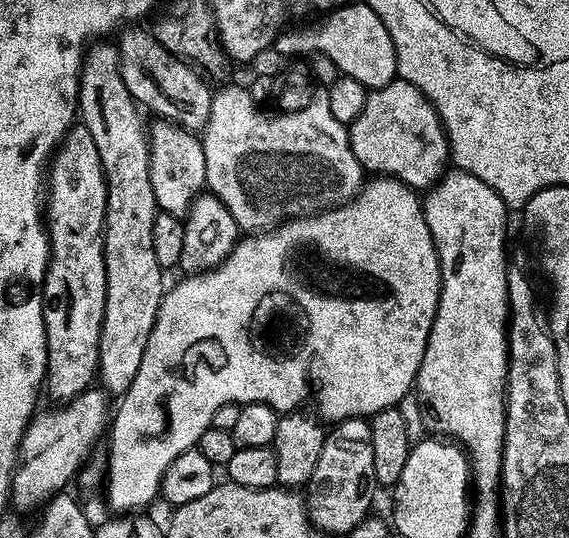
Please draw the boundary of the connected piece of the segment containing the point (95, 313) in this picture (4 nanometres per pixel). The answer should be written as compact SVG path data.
M81 123L72 125L56 148L45 177L45 224L51 241L51 261L43 280L43 322L47 336L47 375L45 393L55 403L70 403L77 395L92 388L99 371L101 323L105 315L105 255L103 254L103 224L107 210L107 184L97 155L93 135Z

